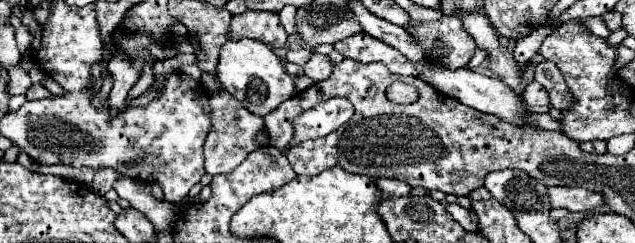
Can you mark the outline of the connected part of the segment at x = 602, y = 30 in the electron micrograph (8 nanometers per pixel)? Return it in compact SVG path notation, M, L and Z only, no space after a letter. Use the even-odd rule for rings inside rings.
M592 17L590 21L582 19L582 23L584 23L594 35L598 35L598 37L608 37L608 35L610 35L610 29L604 27L604 21L600 21L600 17Z

